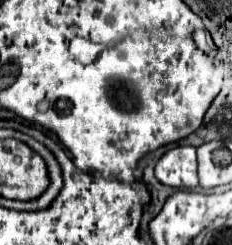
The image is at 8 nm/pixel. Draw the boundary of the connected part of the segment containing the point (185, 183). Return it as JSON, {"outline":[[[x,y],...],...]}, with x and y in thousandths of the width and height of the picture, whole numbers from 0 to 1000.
{"outline":[[[759,596],[724,612],[672,669],[672,727],[750,767],[853,759],[853,661],[836,596]]]}

